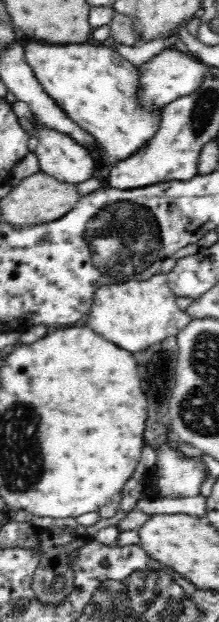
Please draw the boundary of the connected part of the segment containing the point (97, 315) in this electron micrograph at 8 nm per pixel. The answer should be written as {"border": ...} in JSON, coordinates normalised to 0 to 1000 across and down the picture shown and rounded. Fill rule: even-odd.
{"border":[[[758,441],[699,442],[667,452],[470,458],[434,471],[393,523],[598,569],[685,564],[712,553],[808,540],[872,514],[804,489],[799,474],[758,457]]]}

